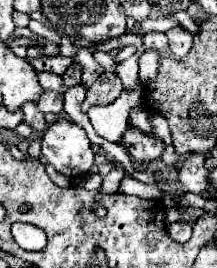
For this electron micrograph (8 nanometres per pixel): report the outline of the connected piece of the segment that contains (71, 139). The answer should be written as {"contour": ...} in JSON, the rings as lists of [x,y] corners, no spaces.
{"contour":[[[66,116],[52,122],[44,132],[42,156],[70,180],[84,178],[94,166],[94,152],[86,132]]]}

